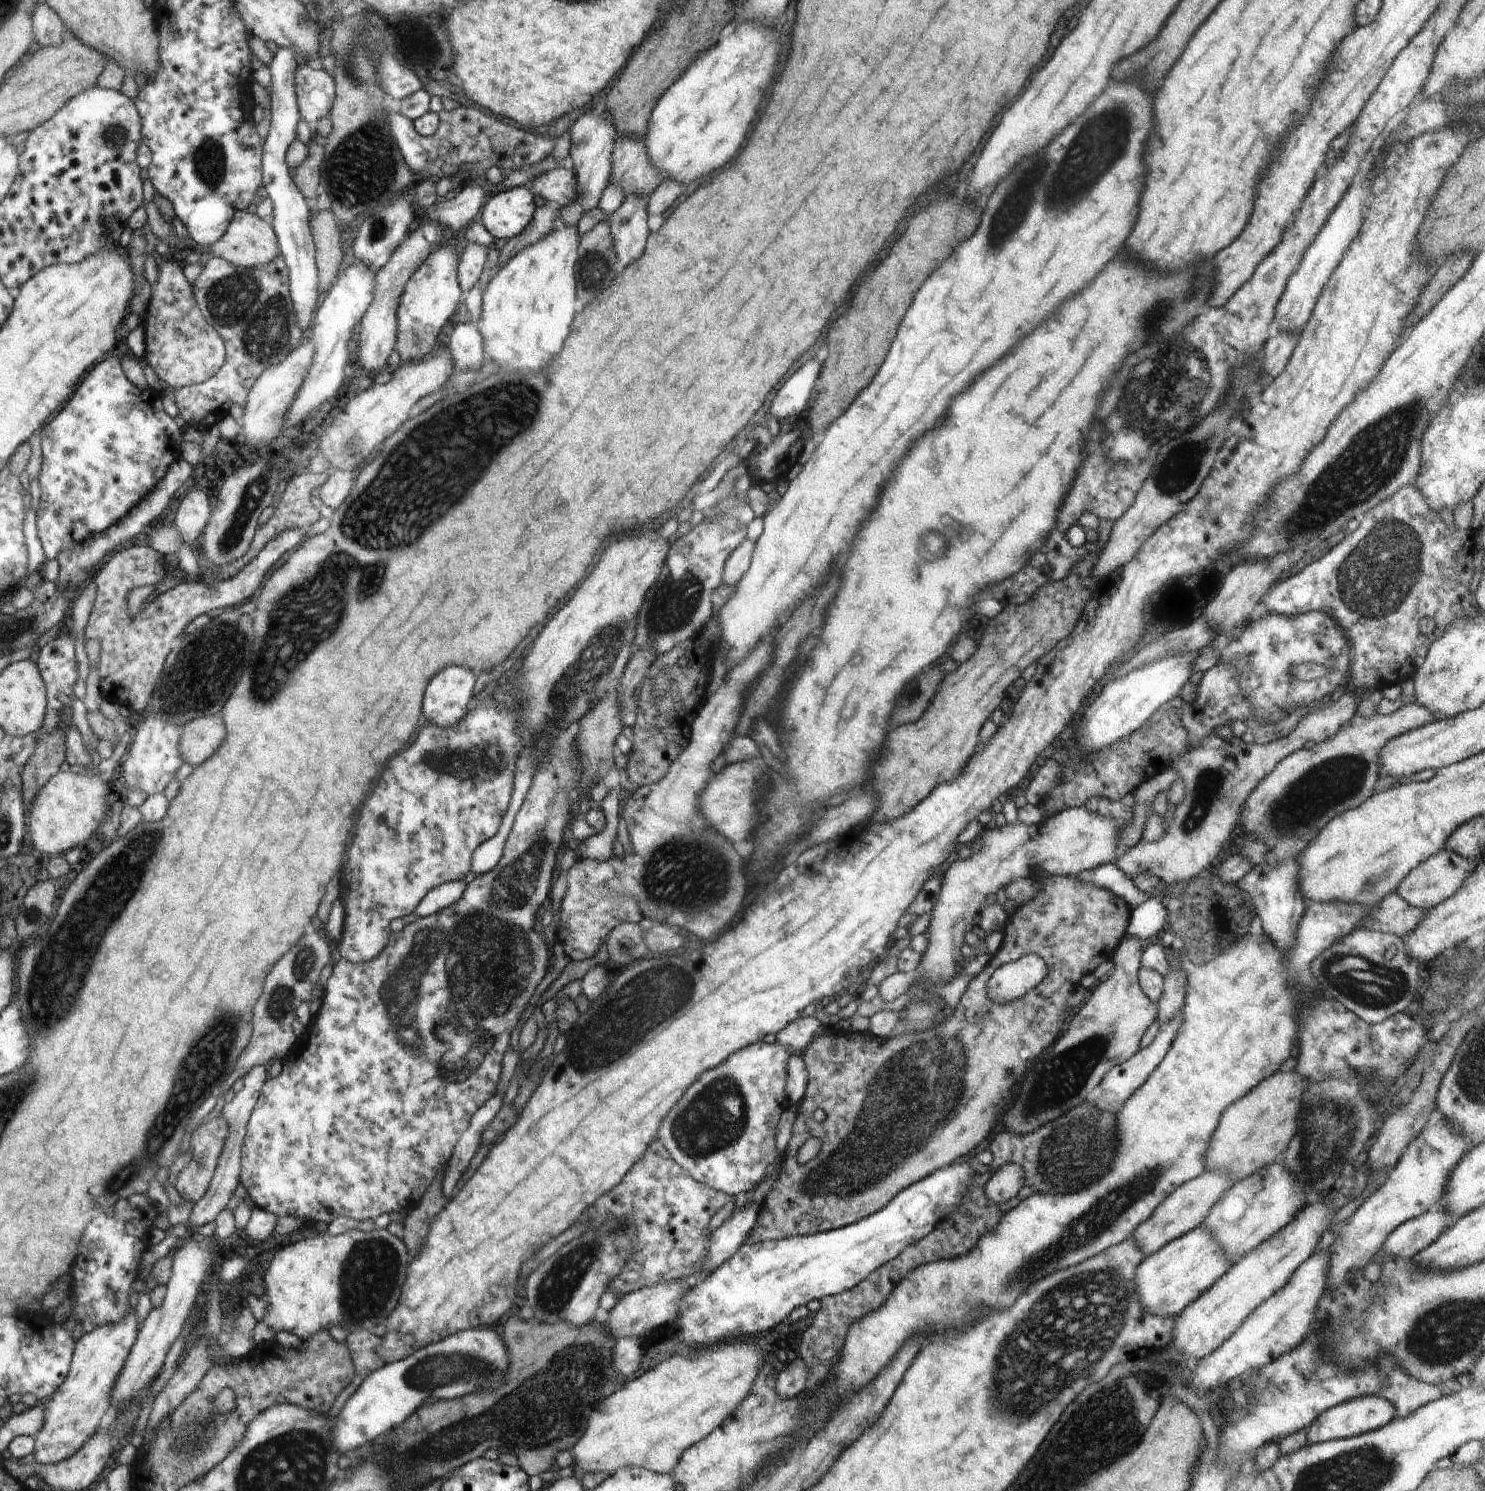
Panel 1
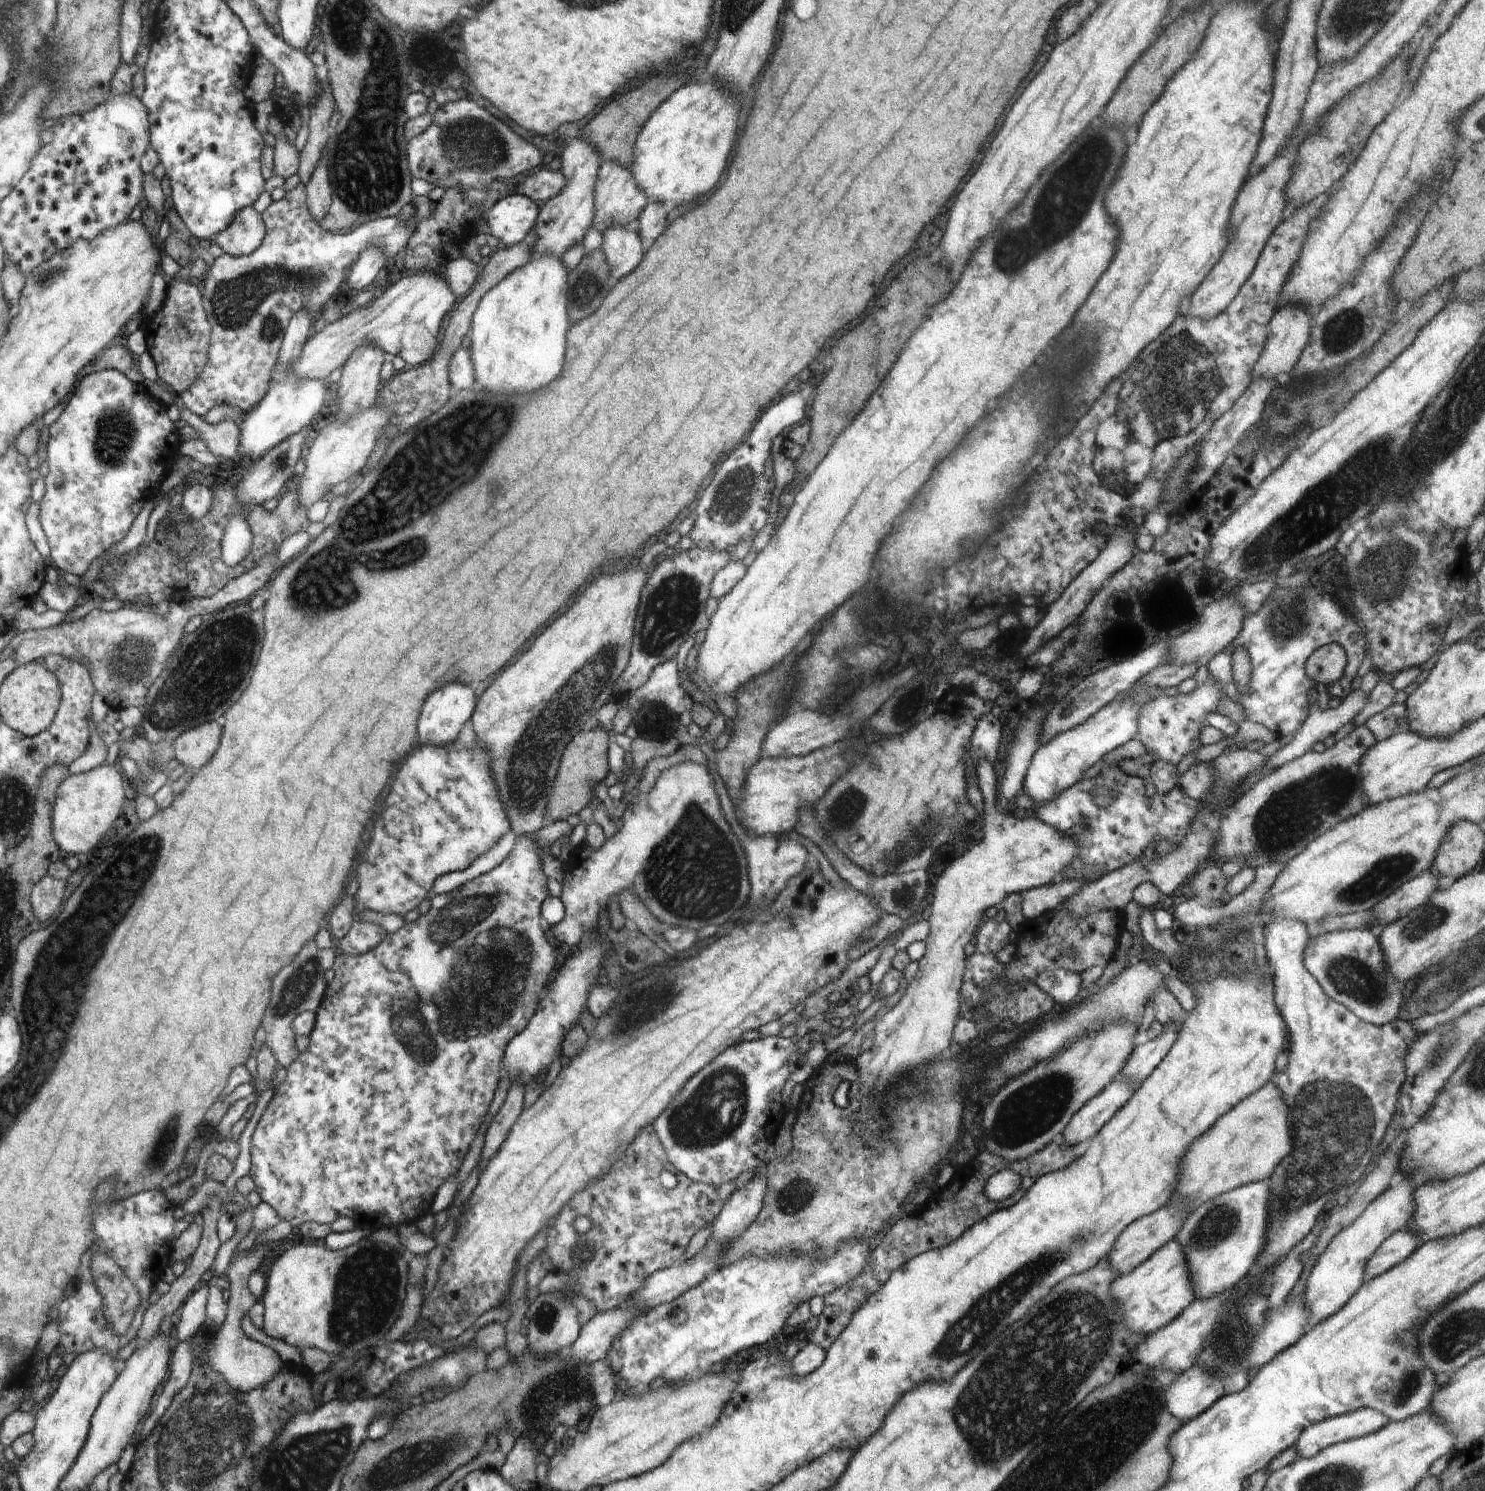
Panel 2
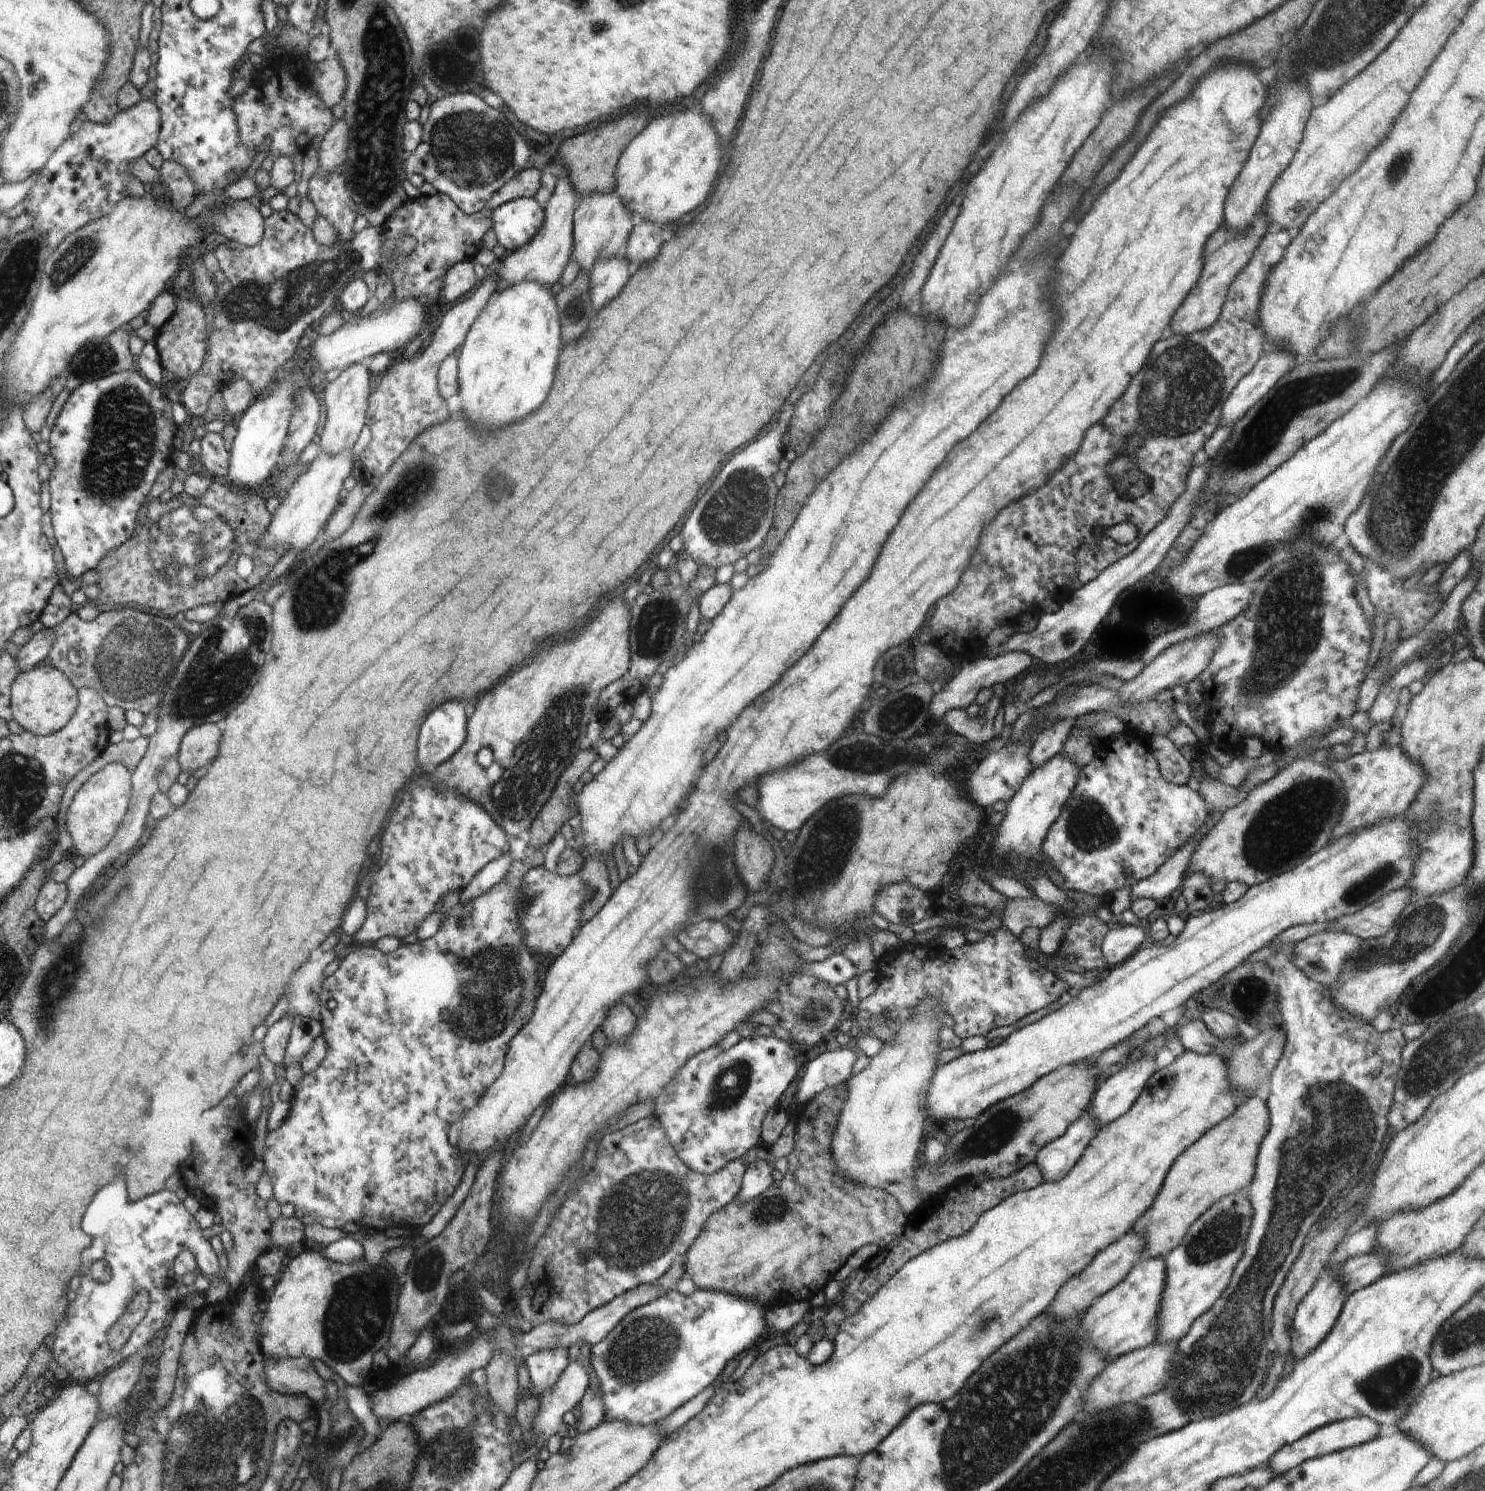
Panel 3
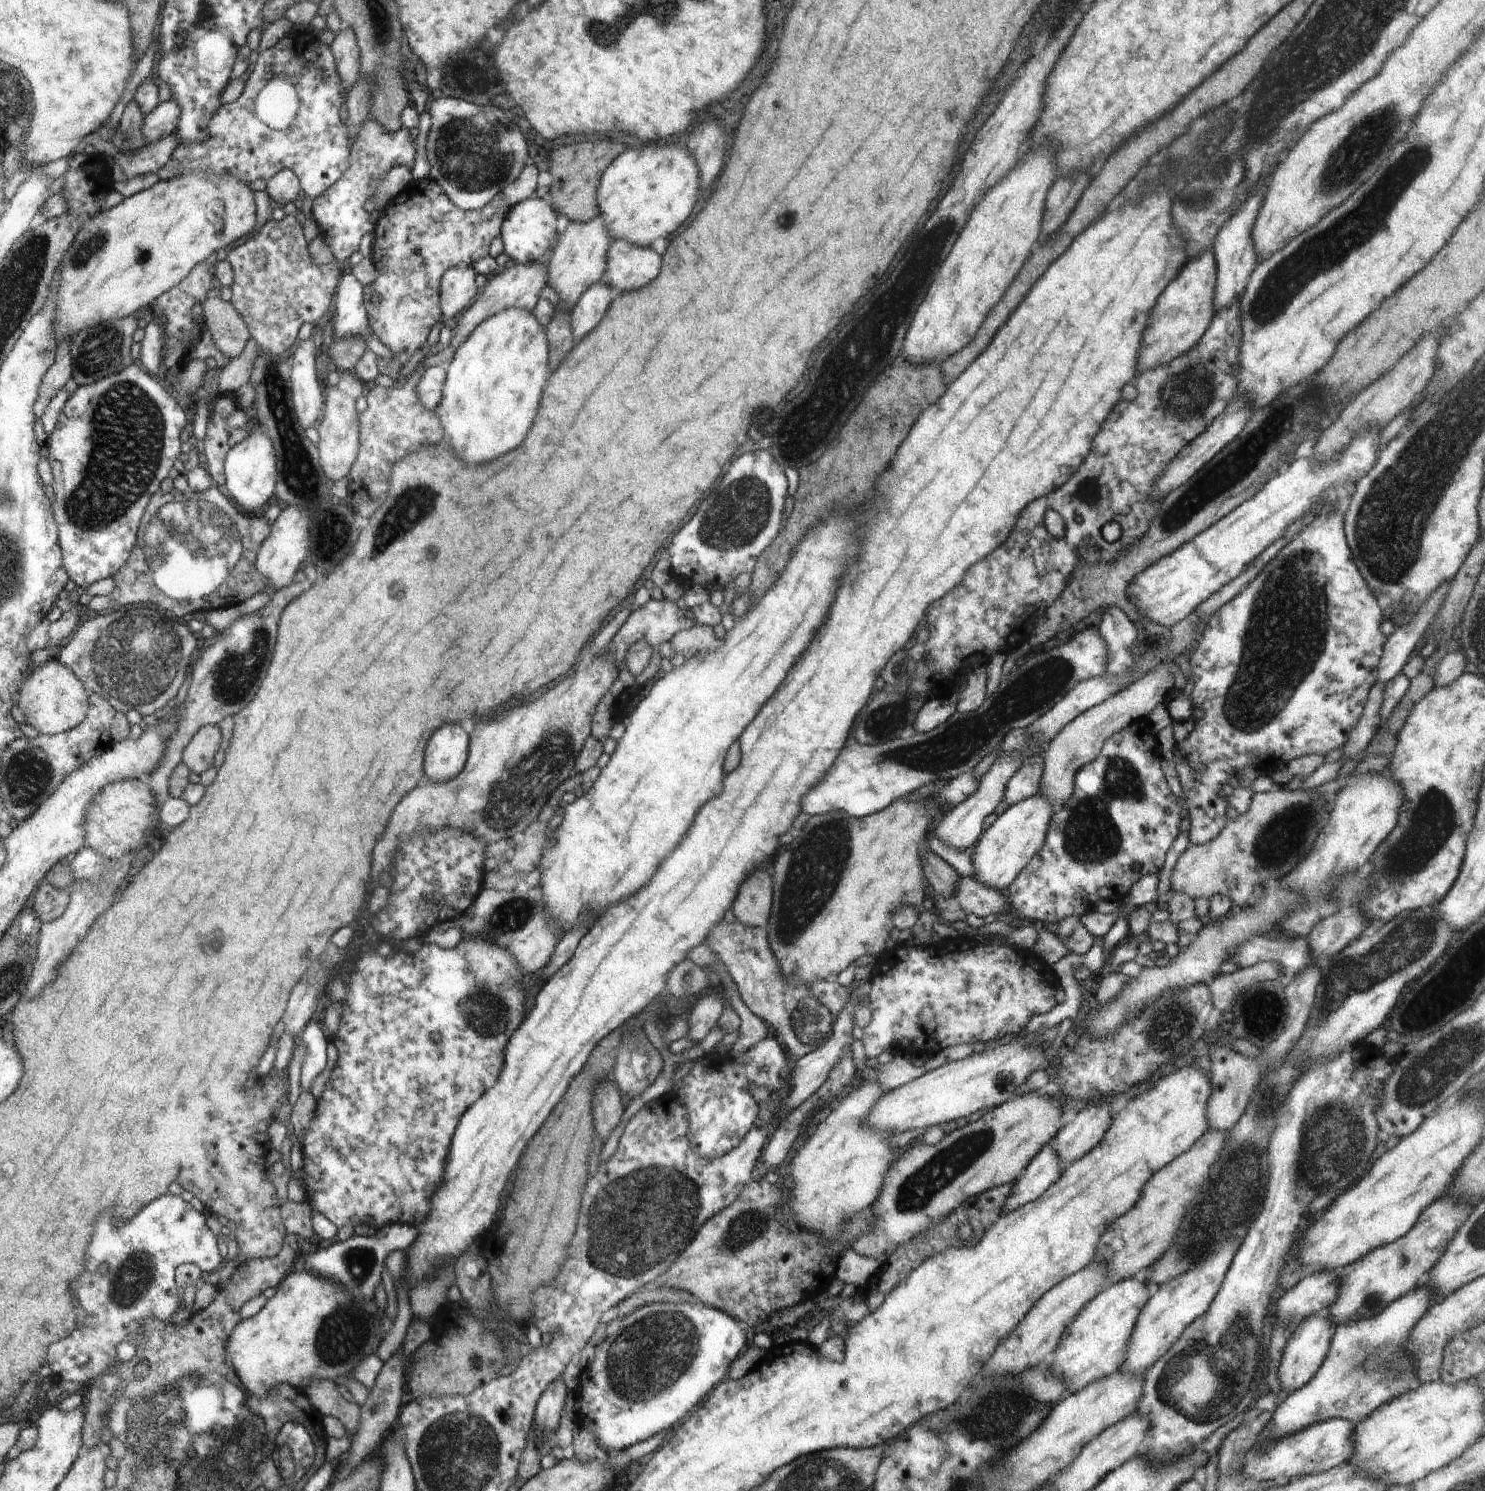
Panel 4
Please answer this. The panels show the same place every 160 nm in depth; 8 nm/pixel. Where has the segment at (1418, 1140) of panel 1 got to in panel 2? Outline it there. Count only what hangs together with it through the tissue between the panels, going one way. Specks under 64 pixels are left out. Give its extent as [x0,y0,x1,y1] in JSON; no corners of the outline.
[1302,1178,1417,1326]

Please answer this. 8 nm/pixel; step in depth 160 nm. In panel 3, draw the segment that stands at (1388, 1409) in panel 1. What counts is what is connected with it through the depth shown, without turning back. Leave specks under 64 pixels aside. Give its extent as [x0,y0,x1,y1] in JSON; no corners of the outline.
[1267,1417,1379,1475]

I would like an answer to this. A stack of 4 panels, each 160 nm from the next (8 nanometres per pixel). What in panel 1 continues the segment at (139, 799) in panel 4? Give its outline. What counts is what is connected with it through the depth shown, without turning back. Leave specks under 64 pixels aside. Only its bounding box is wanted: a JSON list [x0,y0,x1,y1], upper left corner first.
[27,771,110,854]

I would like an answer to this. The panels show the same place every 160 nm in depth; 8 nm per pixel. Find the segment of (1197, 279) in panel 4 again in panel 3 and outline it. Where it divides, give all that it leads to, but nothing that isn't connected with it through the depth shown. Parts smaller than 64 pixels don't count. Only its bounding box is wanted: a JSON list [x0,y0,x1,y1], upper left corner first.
[1169,206,1268,335]

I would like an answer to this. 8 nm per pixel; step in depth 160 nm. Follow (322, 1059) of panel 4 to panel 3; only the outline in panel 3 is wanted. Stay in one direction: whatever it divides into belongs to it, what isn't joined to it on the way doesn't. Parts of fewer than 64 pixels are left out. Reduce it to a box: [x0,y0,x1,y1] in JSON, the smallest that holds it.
[283,1015,323,1066]

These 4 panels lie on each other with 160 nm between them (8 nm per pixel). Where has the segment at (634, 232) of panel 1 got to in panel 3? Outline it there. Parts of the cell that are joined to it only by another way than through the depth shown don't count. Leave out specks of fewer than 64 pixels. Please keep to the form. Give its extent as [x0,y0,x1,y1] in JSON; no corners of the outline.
[589,257,628,308]

